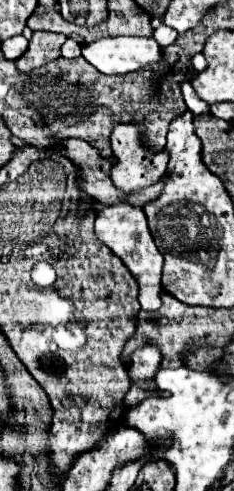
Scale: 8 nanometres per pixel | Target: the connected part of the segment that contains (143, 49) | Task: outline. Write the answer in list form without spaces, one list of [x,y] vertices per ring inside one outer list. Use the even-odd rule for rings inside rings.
[[[106,37],[82,47],[82,55],[98,71],[124,75],[146,65],[162,63],[164,51],[152,37]]]

